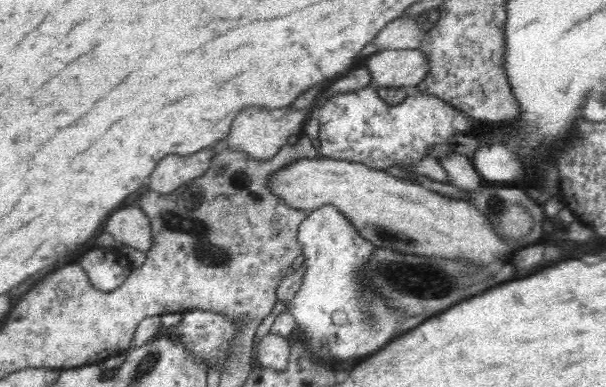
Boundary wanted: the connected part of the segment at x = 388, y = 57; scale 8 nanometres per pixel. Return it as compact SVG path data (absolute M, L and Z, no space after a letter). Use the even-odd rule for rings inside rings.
M418 49L382 50L366 61L374 86L416 86L430 71L429 57Z

